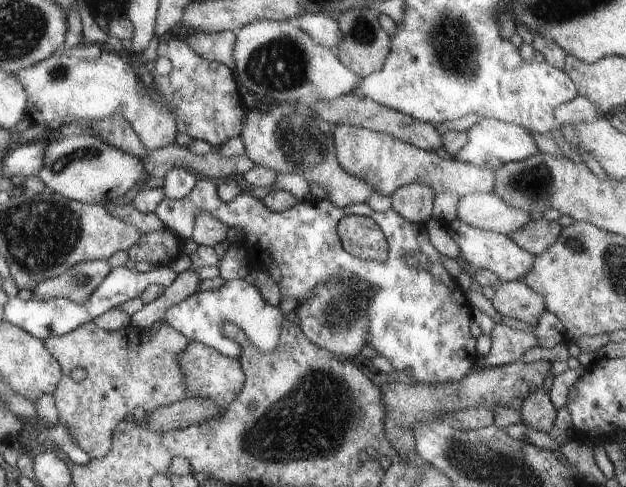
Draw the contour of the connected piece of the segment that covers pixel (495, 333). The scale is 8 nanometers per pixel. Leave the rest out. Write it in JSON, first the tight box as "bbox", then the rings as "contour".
{"bbox":[484,322,540,368],"contour":[[[500,322],[492,328],[488,336],[490,336],[490,352],[484,356],[484,368],[496,368],[518,362],[522,360],[526,350],[540,346],[534,330],[526,326],[514,330]]]}

